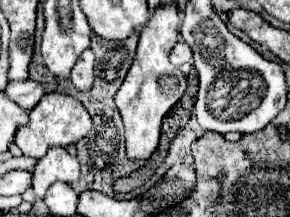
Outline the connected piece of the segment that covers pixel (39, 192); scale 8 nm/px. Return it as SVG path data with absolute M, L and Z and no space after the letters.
M50 147L48 153L38 161L34 169L32 191L36 199L42 199L48 187L56 181L72 183L80 177L80 163L76 157L70 157L64 147Z

